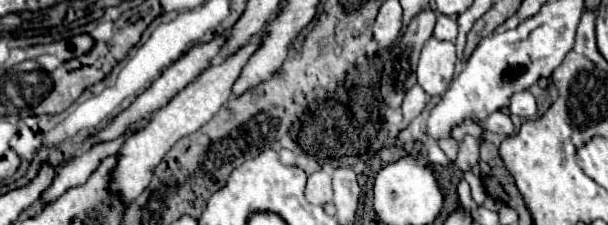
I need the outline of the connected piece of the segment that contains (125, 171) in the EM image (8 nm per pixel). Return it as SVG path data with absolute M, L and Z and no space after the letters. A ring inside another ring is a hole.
M256 36L252 42L248 42L248 46L242 46L236 54L228 54L228 58L216 58L210 64L210 68L206 68L194 82L190 82L168 106L154 112L148 126L144 126L144 130L136 130L136 134L132 134L132 138L126 138L122 152L120 152L122 154L120 162L112 176L112 188L122 194L122 200L126 204L130 204L136 196L140 196L144 192L160 158L164 158L164 154L182 136L196 132L204 122L208 122L216 114L216 110L220 110L220 106L230 98L232 86L234 86L236 78L240 78L240 70L244 70L244 62L248 62L248 58L252 56L252 50L256 50L256 46L260 46L260 36Z

